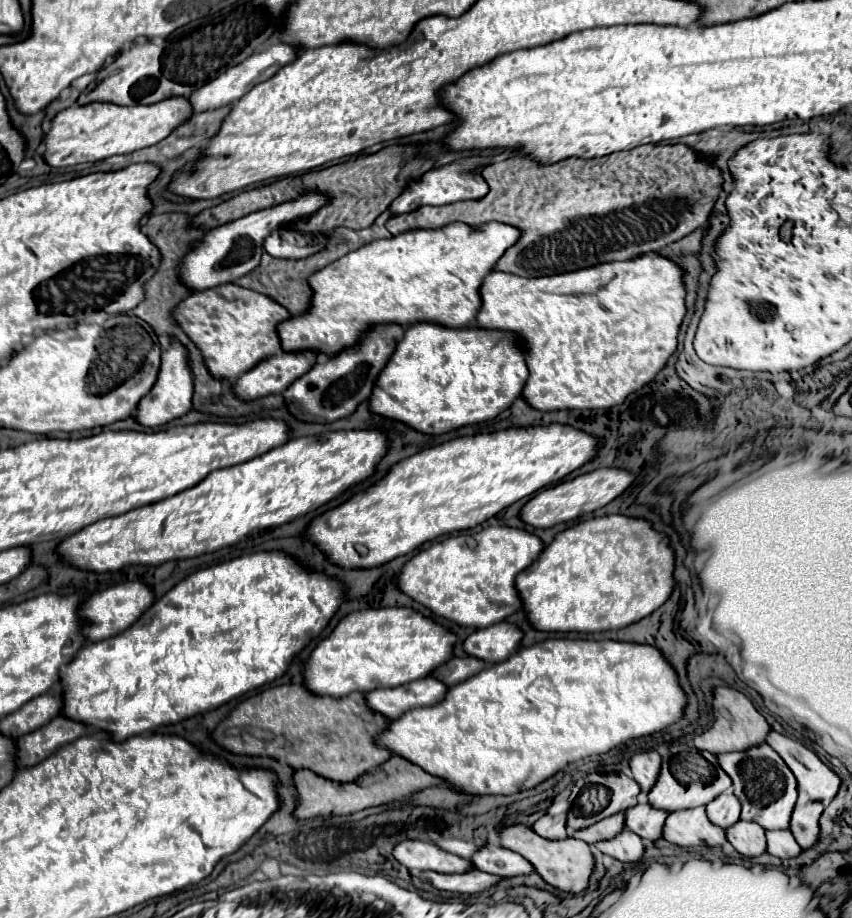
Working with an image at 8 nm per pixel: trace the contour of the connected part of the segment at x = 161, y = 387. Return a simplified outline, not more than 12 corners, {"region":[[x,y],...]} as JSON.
{"region":[[169,340],[159,378],[137,422],[161,426],[183,416],[193,376],[183,344]]}

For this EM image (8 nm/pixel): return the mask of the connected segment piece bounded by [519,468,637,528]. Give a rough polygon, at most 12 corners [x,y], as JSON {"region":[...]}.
{"region":[[599,468],[545,488],[519,516],[535,528],[607,506],[637,476]]}

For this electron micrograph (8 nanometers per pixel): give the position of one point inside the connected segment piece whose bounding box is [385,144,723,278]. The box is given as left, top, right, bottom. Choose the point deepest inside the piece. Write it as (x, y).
(576, 213)

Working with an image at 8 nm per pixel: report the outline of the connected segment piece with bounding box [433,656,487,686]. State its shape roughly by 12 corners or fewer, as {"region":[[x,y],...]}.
{"region":[[471,656],[451,658],[433,676],[449,686],[465,682],[487,664]]}

